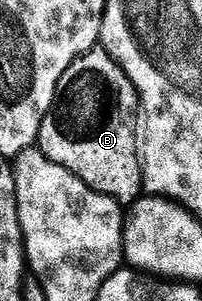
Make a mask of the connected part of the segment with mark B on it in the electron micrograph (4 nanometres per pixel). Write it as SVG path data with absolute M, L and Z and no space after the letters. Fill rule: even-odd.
M96 48L81 56L67 70L69 81L62 87L61 97L45 116L37 149L53 164L61 164L98 194L108 194L120 204L134 204L144 193L141 158L141 103L129 76L106 50Z

